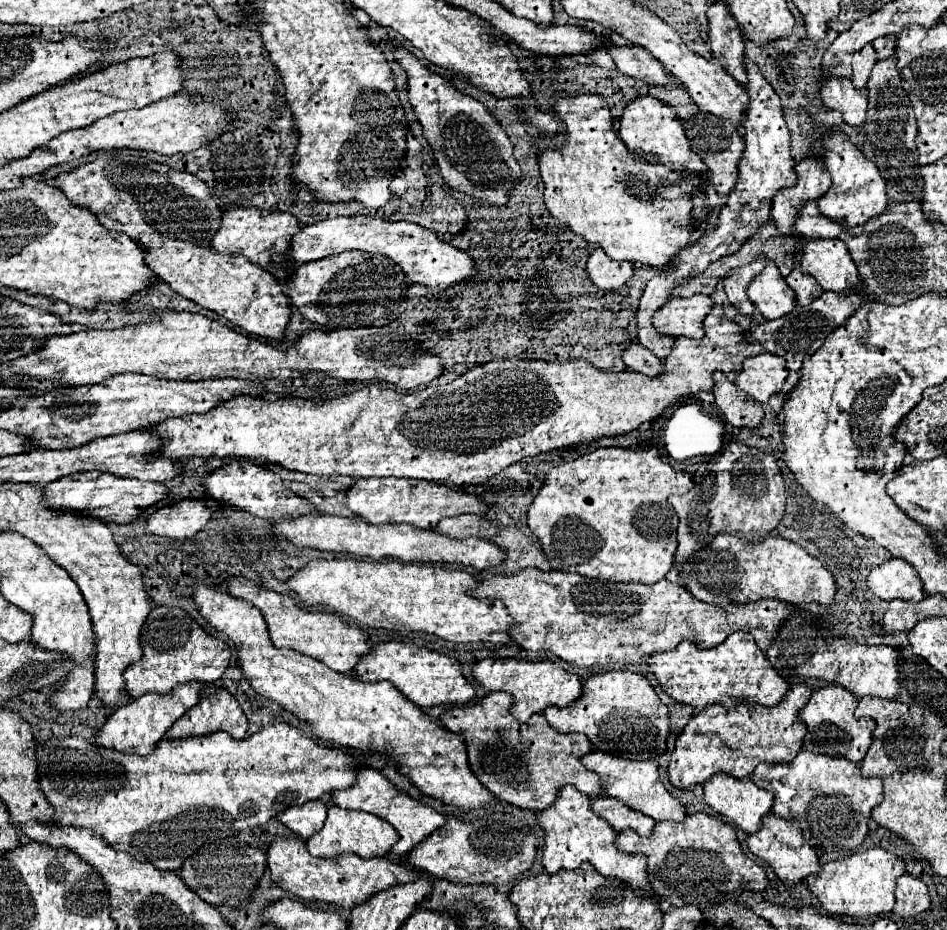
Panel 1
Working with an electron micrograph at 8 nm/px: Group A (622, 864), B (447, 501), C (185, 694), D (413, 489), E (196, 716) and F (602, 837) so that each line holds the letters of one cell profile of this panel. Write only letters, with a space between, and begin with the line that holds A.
A F
B D
C
E

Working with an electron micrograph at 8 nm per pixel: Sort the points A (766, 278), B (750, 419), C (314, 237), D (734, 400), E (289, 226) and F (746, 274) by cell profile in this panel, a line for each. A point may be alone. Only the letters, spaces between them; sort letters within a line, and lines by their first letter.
A
B D
C
E
F

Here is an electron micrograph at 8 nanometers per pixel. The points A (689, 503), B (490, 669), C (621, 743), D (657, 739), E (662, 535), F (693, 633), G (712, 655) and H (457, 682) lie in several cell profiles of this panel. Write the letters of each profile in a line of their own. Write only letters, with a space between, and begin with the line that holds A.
A
B
C D
E
F
G
H

